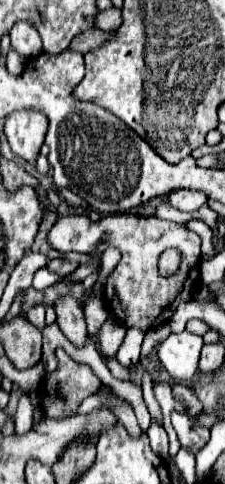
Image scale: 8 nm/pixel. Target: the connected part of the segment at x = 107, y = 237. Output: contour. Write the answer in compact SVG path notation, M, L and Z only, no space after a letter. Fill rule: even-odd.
M130 212L108 214L96 222L90 220L86 214L70 214L54 224L48 234L48 242L61 253L70 250L77 253L97 250L103 252L108 244L110 248L120 250L122 258L107 278L104 296L110 314L120 318L126 328L140 328L142 332L148 332L152 326L160 324L162 312L170 308L176 298L184 298L184 302L186 298L192 300L200 288L200 236L188 230L186 224L176 224L170 220L160 220L156 216L140 216ZM168 246L176 246L182 252L182 264L174 276L164 278L158 274L158 256Z

